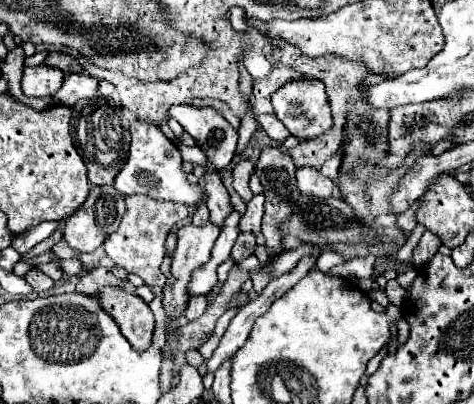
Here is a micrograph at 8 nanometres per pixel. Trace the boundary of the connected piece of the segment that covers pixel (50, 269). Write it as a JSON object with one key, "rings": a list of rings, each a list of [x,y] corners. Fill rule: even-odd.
{"rings":[[[41,263],[41,265],[37,265],[37,269],[41,269],[45,275],[49,275],[53,281],[59,281],[63,275],[63,269],[59,267],[59,263]]]}

